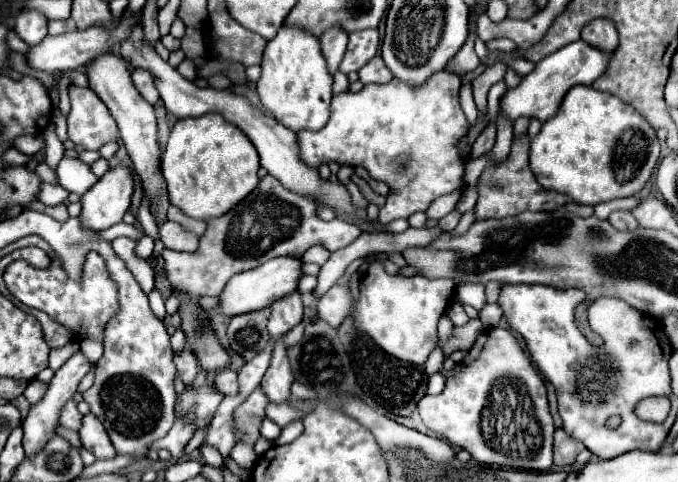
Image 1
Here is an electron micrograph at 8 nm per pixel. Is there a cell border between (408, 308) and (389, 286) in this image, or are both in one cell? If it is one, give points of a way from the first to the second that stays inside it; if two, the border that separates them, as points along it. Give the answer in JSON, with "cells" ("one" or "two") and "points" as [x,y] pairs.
{"cells":"one","points":[[397,297]]}

